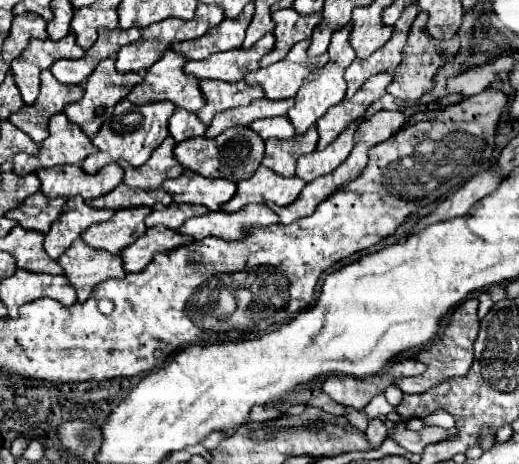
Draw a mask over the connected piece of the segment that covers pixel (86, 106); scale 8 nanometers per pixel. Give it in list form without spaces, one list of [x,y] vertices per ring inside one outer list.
[[[104,59],[100,61],[100,65],[96,67],[96,73],[92,73],[92,77],[88,77],[88,83],[86,83],[86,91],[84,91],[84,97],[80,101],[74,101],[74,103],[68,103],[64,107],[64,113],[68,115],[68,119],[72,123],[78,123],[84,133],[88,137],[94,137],[98,133],[98,129],[102,127],[102,123],[112,115],[114,111],[114,105],[118,101],[122,101],[130,89],[140,83],[144,77],[140,73],[118,73],[116,67],[114,67],[114,59]]]

